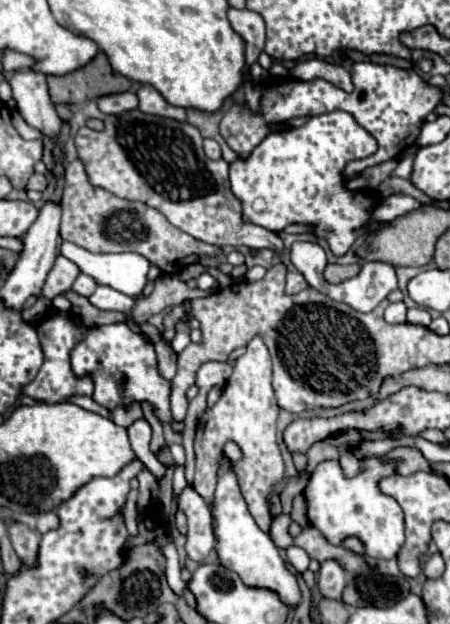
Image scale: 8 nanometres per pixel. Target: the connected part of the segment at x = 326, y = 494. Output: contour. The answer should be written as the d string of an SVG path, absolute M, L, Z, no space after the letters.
M367 459L361 463L361 473L357 477L345 479L337 461L319 463L305 487L307 515L311 525L315 525L333 545L341 545L345 535L355 535L365 543L367 555L379 559L395 557L405 541L403 511L397 501L385 497L377 489L377 481L381 477L395 473L393 465L395 463L379 463L377 459Z

